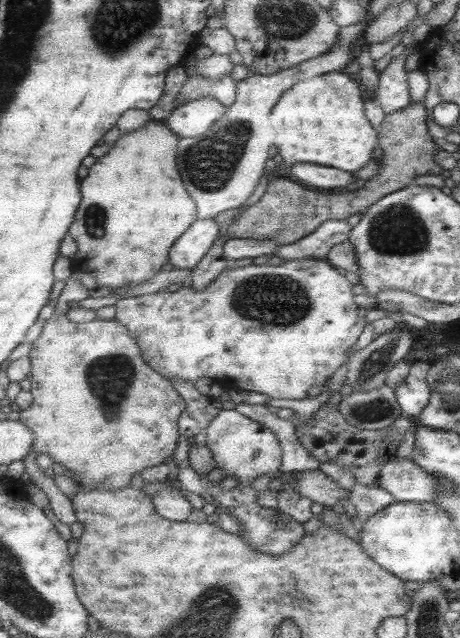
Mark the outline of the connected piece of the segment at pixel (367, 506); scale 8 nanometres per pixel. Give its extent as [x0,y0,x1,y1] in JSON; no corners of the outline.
[347,482,394,519]

